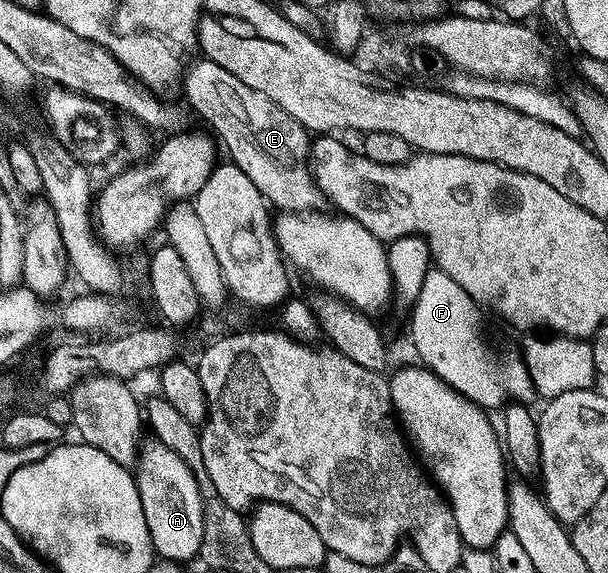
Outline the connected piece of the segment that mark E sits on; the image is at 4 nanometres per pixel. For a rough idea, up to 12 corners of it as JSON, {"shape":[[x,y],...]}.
{"shape":[[207,57],[183,94],[270,207],[320,211],[310,131]]}

